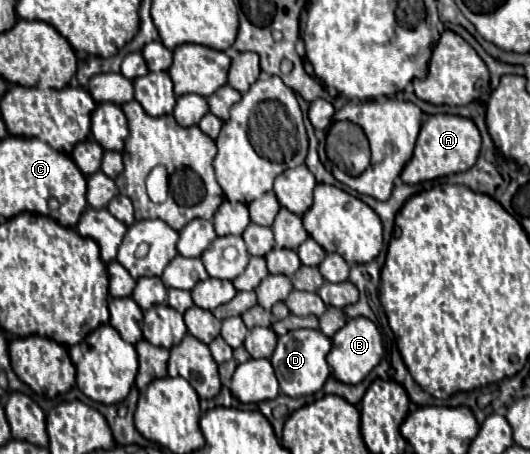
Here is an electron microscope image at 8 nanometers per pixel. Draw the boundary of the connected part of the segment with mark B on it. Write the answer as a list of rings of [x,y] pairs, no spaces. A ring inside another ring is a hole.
[[[348,318],[346,326],[340,328],[332,338],[328,364],[336,380],[340,380],[342,384],[354,386],[354,384],[360,384],[370,374],[370,370],[382,360],[382,356],[384,356],[384,346],[382,346],[382,338],[374,322],[368,318]]]

